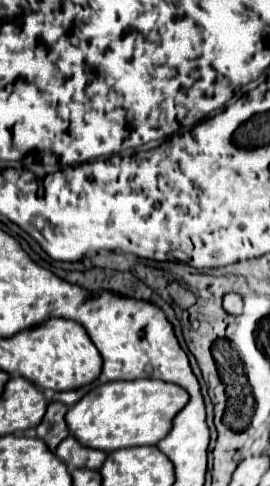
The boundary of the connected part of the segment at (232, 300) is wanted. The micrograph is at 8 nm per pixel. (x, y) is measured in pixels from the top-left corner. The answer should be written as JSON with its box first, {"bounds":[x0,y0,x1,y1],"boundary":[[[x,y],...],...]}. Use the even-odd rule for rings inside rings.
{"bounds":[223,293,243,315],"boundary":[[[229,293],[229,295],[225,295],[225,299],[223,299],[223,307],[225,307],[225,311],[229,313],[229,315],[241,315],[241,307],[243,307],[243,301],[241,301],[241,297],[239,295],[235,295],[235,293]]]}

